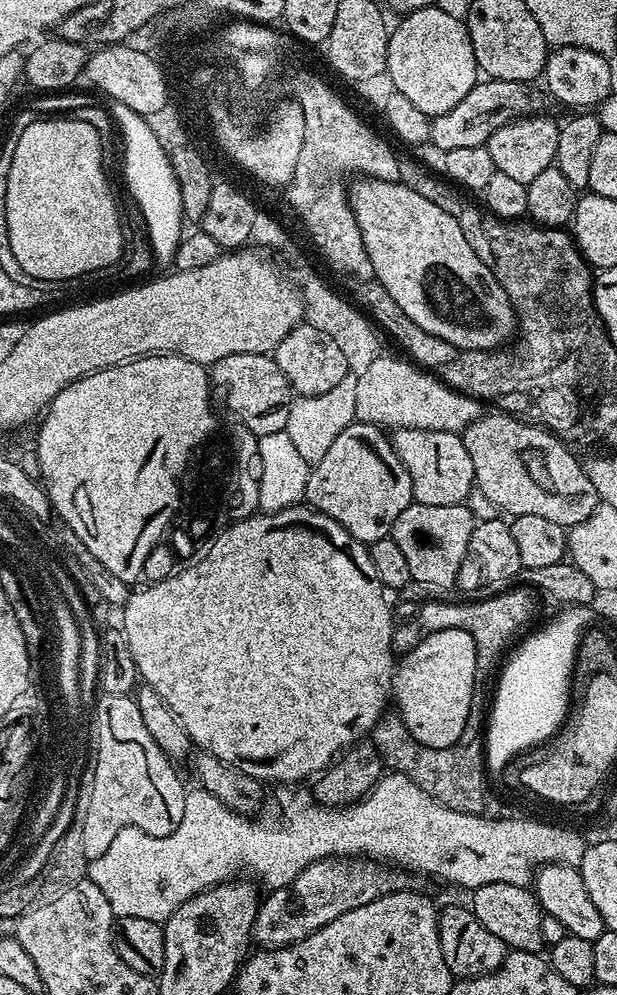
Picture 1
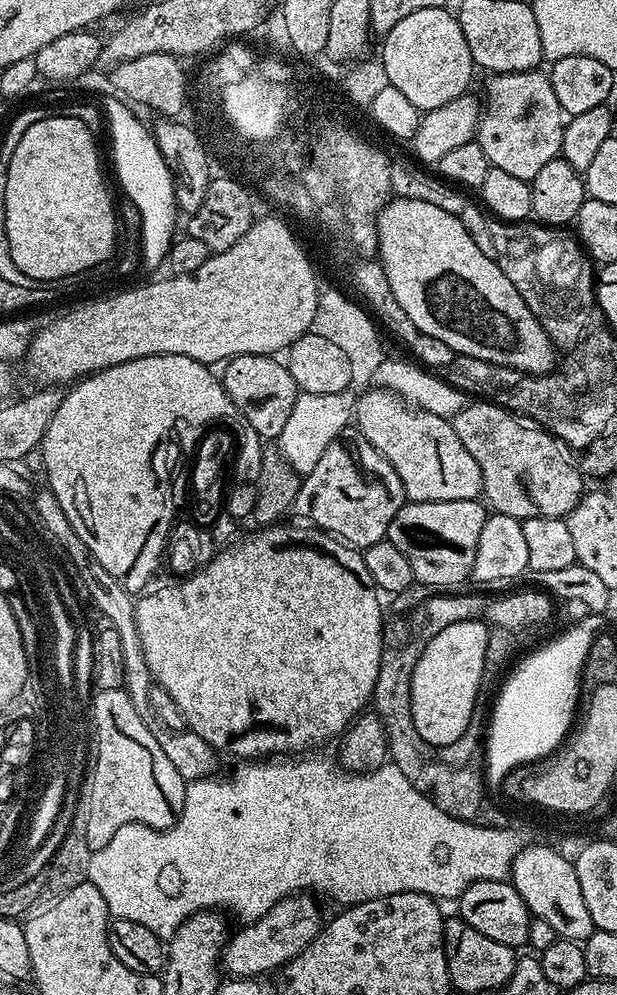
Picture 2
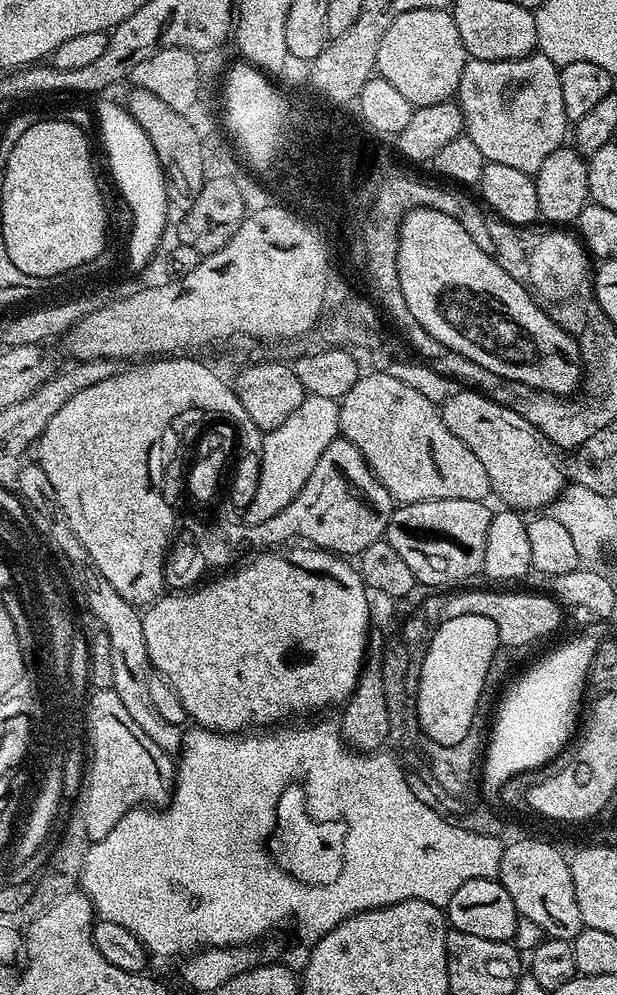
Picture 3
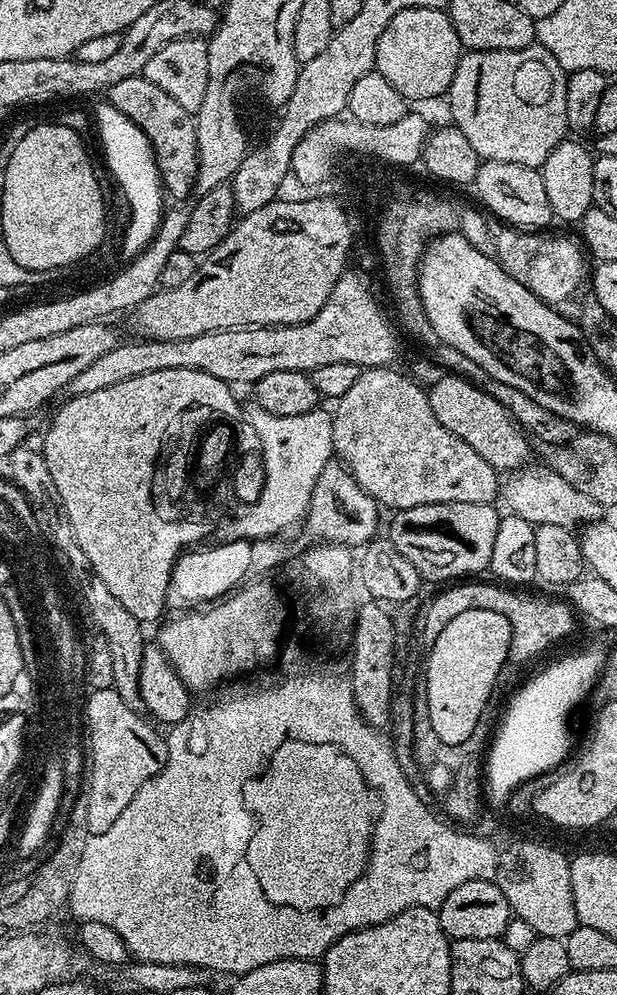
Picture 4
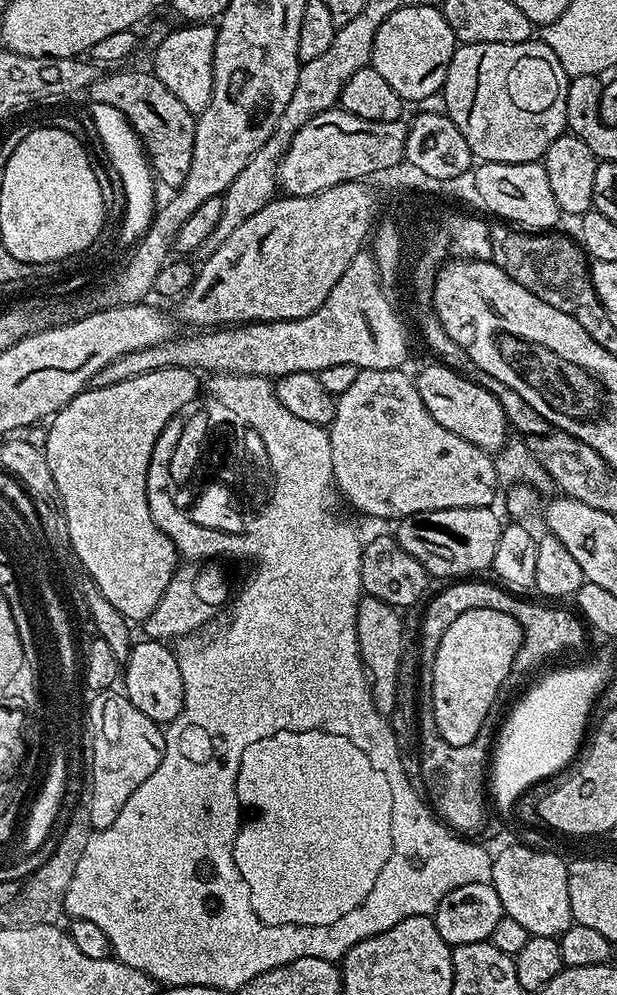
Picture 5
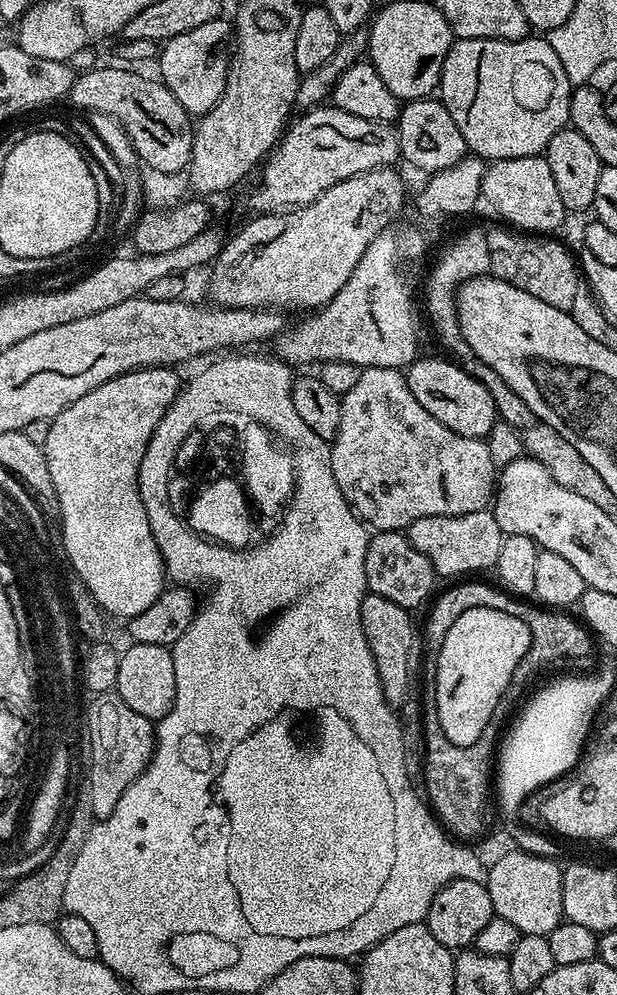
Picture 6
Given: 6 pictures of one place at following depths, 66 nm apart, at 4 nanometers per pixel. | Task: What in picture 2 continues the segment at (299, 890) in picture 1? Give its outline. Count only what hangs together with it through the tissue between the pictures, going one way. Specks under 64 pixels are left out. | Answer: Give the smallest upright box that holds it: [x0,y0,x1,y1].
[220,894,322,978]

